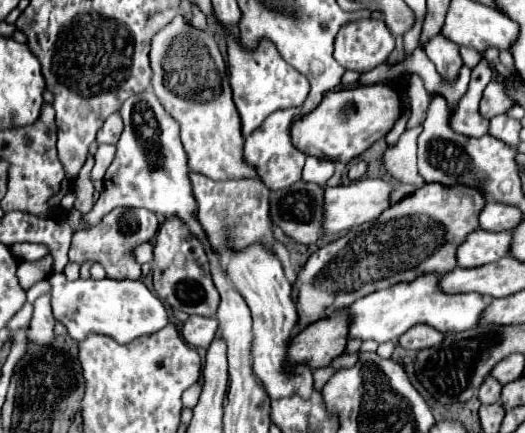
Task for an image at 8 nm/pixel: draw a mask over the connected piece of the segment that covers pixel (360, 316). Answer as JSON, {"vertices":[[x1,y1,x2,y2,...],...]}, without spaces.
{"vertices":[[426,273,412,283,398,283,398,285,392,285,390,289,370,293,358,299,348,309,344,309,344,313,350,319,348,339,360,339,360,341,372,339,376,343,398,341,400,335,404,335,410,327,418,323,426,323,444,333,466,331,478,325,478,319,482,311,488,307,488,301,490,301,488,297,478,293,446,295,438,289,438,273]]}

